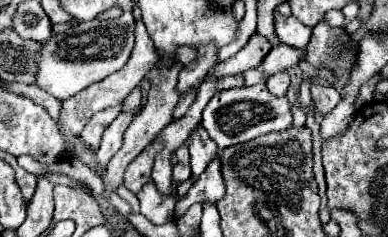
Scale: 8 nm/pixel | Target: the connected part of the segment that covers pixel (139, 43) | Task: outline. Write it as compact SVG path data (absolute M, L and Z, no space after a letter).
M142 21L136 23L136 45L134 45L134 51L132 51L132 57L130 61L114 75L106 77L104 81L98 81L90 87L86 87L82 93L76 93L74 97L62 101L62 111L60 111L60 129L64 133L64 137L68 139L68 147L66 147L66 155L72 155L72 139L80 135L80 131L84 129L84 125L90 121L90 117L110 105L118 105L124 101L124 97L144 79L144 75L154 69L158 63L158 53L154 49L154 43L150 41L148 33L146 33L146 27Z

